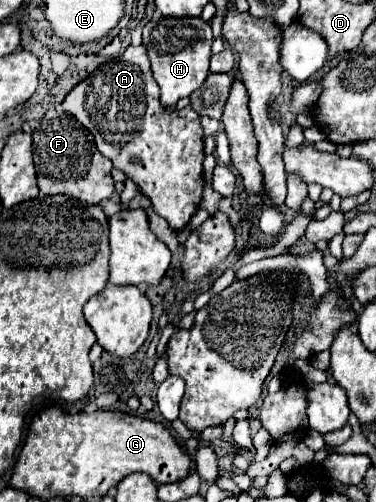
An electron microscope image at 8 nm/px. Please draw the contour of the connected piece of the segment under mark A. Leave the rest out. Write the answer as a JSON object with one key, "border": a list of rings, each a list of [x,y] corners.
{"border":[[[128,47],[122,55],[100,65],[66,95],[62,107],[94,135],[98,151],[138,185],[140,193],[144,193],[152,201],[152,209],[160,217],[164,217],[172,229],[178,231],[190,221],[200,205],[204,189],[204,131],[200,129],[200,117],[196,111],[192,111],[192,107],[168,111],[160,105],[158,85],[152,77],[150,59],[144,47]]]}

